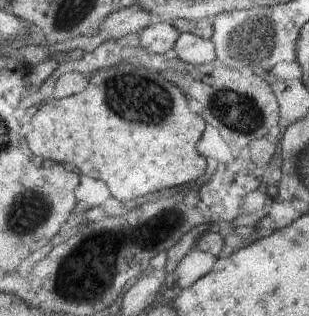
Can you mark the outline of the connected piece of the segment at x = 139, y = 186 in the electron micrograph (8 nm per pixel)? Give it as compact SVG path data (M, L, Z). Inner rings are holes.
M121 64L112 68L107 68L103 71L98 71L90 78L90 86L79 95L66 97L65 99L47 101L47 104L40 105L39 110L30 121L33 130L28 135L28 143L32 147L34 157L46 157L53 160L57 164L63 164L76 169L80 174L87 177L104 181L113 197L118 197L119 201L130 202L137 198L152 194L162 193L168 189L174 189L183 184L190 184L198 179L201 179L208 170L208 160L204 155L198 153L196 143L202 139L204 129L206 129L207 121L199 114L196 115L190 107L188 107L188 98L180 89L174 84L173 81L167 80L165 74L147 68L145 66L134 66L133 64Z

